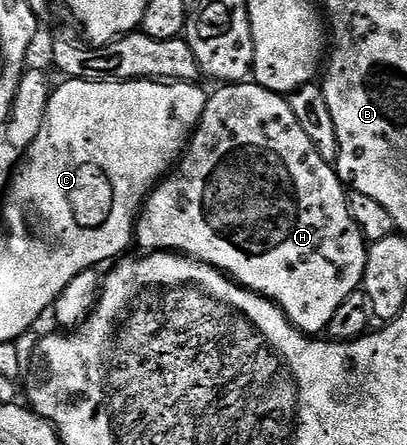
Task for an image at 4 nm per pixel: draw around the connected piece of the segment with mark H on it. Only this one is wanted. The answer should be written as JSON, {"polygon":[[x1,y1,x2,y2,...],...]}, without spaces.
{"polygon":[[228,83,217,88,219,91,209,96,206,108,200,117,198,127,186,144,185,152,176,166,159,182,158,186,146,196,140,214,136,219,136,243,142,246,143,252,172,251,179,255,188,255,198,259,210,267,215,267,241,287,270,299,288,317,292,326,304,335,318,337,325,332,327,325,340,309,341,303,348,298,348,293,359,290,362,286,362,274,366,264,368,240,362,236,362,230,350,212,350,200,347,188,338,179,337,170,320,153,316,153,316,145,306,136,304,129,296,122,289,102,279,92,264,89,259,83]]}

